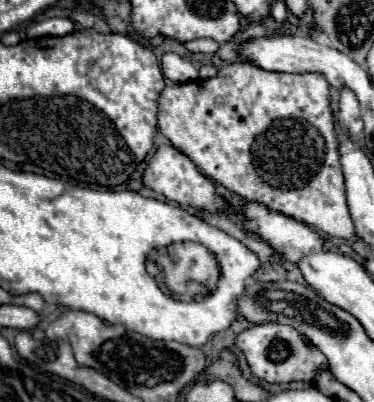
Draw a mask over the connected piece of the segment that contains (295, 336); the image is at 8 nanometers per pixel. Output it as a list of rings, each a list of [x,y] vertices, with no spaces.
[[[256,324],[234,338],[238,350],[244,352],[252,374],[268,384],[288,384],[288,382],[308,382],[314,384],[322,370],[328,370],[328,360],[316,346],[312,346],[298,330],[284,324]]]

